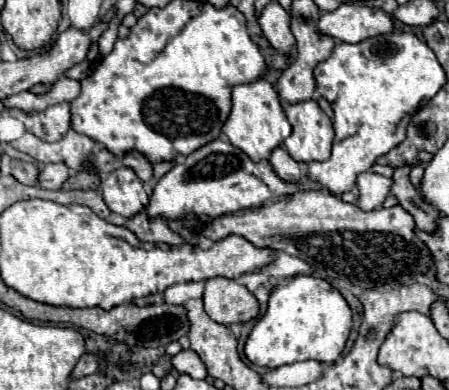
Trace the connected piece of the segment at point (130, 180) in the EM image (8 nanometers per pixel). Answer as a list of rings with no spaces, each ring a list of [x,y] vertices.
[[[120,167],[110,171],[102,177],[100,187],[108,209],[122,217],[132,217],[148,205],[148,193],[132,169]]]

